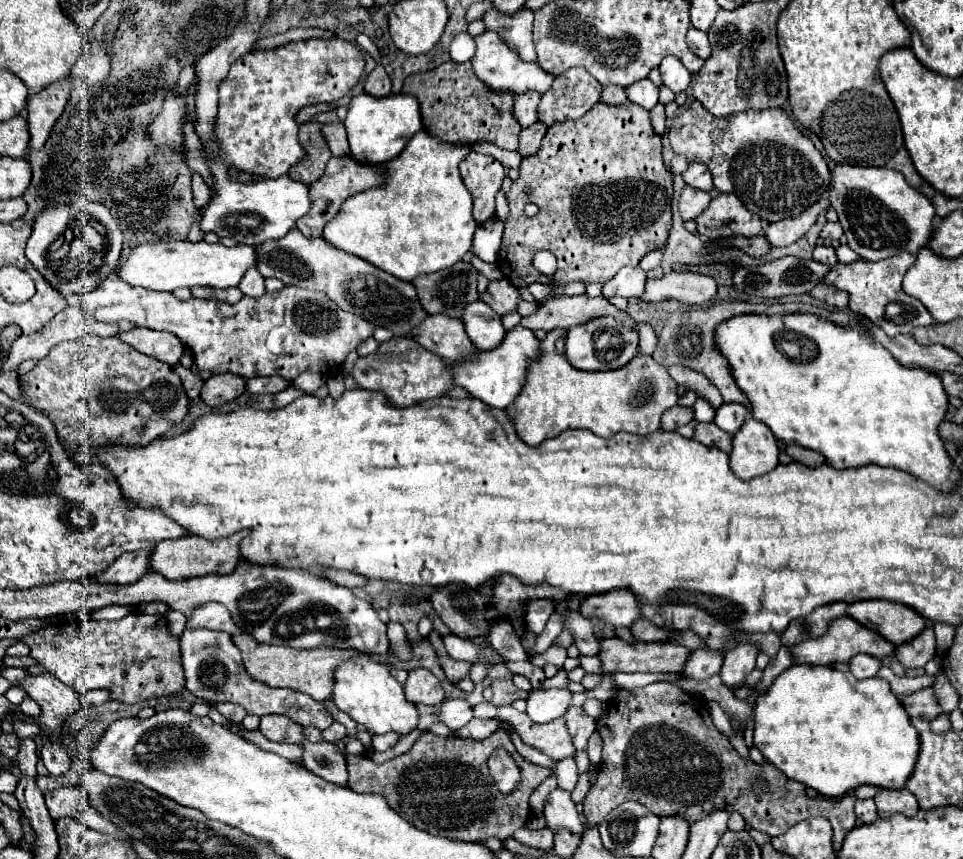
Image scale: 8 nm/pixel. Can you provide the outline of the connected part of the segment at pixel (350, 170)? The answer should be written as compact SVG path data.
M342 156L342 158L330 158L328 164L326 164L326 170L322 174L320 180L316 180L314 184L308 186L308 192L310 192L310 210L308 210L308 216L302 216L298 222L296 222L296 228L308 236L308 238L318 238L322 236L322 230L326 226L326 222L330 222L338 212L340 212L340 206L342 202L356 194L356 192L362 192L362 190L368 190L372 186L378 186L382 184L384 176L382 176L382 170L380 166L376 164L360 164L356 158L352 156Z

